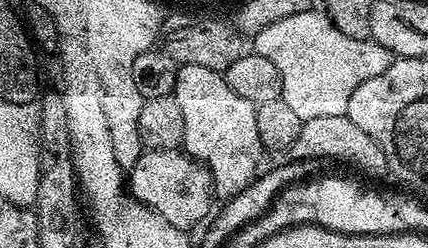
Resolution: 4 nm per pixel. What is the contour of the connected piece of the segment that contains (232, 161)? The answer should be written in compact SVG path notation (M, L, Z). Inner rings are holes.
M198 64L180 66L174 95L185 116L182 149L188 157L207 166L214 193L220 199L237 196L255 181L261 170L259 161L265 157L261 136L257 136L255 105L237 96L220 71L201 68Z

